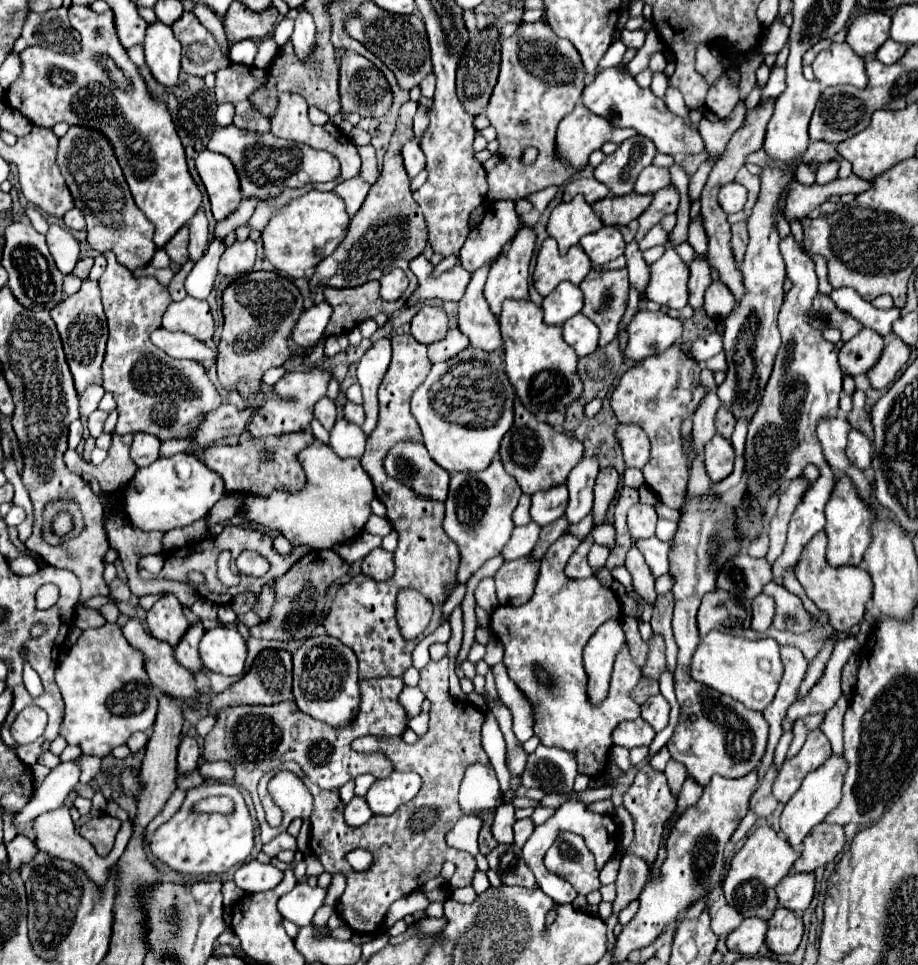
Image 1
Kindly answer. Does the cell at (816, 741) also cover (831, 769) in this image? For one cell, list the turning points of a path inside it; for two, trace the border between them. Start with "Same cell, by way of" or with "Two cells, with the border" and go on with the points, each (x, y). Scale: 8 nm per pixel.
Two cells, with the border (785, 805), (800, 789), (802, 780), (812, 770), (819, 768), (833, 753)

